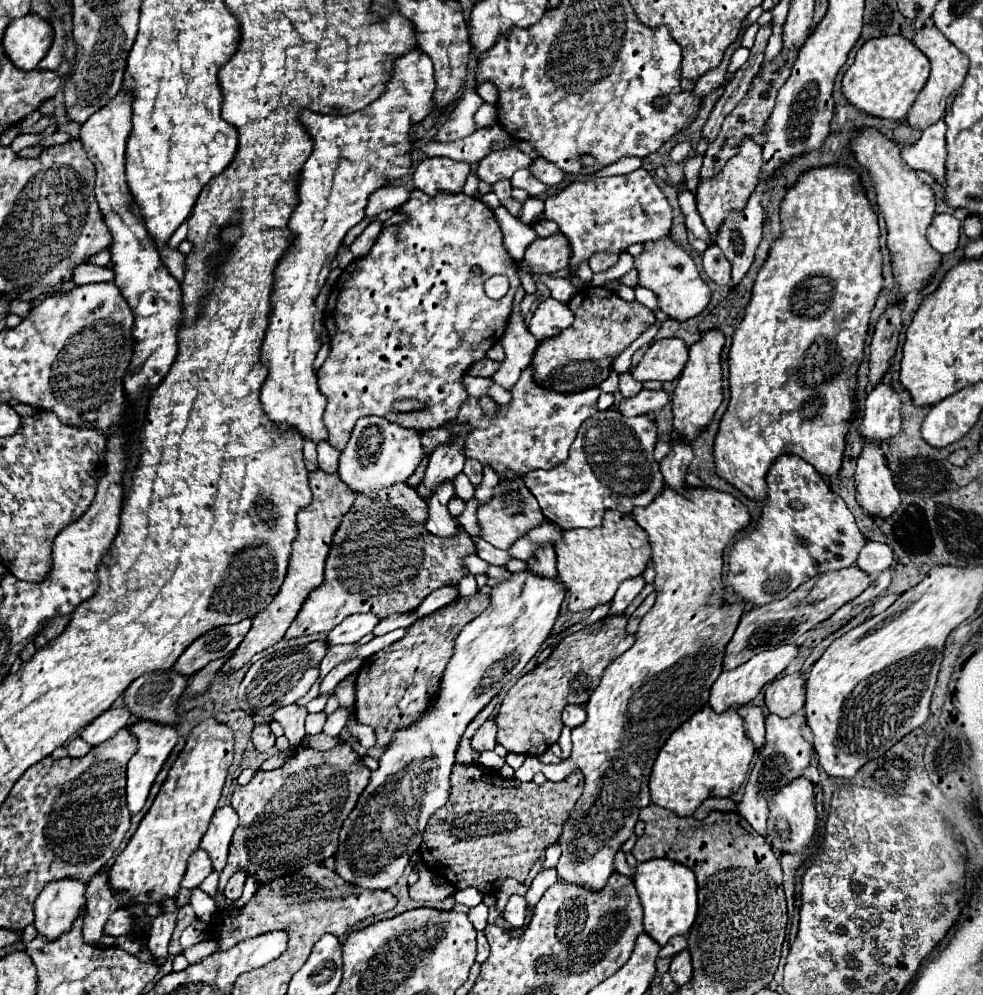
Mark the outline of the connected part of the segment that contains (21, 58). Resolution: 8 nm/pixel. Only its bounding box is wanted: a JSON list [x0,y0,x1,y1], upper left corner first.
[3,15,53,71]

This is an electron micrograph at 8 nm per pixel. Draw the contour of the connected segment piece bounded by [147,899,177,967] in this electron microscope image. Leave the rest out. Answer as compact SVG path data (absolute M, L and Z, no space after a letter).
M165 899L161 903L163 907L163 915L153 917L151 919L151 927L149 930L149 937L147 940L147 949L153 957L155 965L163 965L167 961L167 947L169 947L169 939L173 935L175 929L175 921L177 921L177 905L171 899Z

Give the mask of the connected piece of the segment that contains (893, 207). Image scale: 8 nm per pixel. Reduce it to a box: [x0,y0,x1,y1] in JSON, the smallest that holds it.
[851,129,941,303]

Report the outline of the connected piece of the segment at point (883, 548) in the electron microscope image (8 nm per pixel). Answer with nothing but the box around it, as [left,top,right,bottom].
[857,541,893,577]

